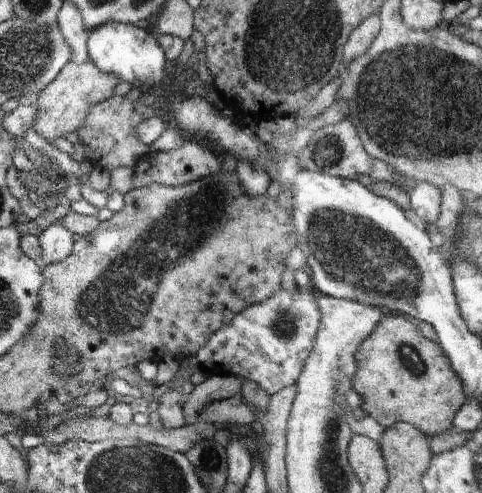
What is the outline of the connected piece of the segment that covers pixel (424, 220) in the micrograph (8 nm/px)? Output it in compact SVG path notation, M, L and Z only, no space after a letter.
M416 182L410 188L410 215L424 228L424 225L434 225L441 211L441 190L428 183Z

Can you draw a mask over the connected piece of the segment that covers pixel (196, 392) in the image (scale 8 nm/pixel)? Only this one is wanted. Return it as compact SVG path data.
M215 374L195 386L190 398L183 403L183 415L187 423L194 422L199 412L212 401L229 399L241 393L244 379L241 376L230 374Z

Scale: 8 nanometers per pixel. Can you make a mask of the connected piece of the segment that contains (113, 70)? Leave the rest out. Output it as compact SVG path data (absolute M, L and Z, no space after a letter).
M105 22L89 32L87 51L89 60L102 72L113 74L119 80L133 83L133 87L155 87L165 78L165 66L168 63L164 51L158 45L157 37L135 25L121 22Z

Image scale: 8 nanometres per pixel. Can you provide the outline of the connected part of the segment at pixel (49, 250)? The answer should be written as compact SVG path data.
M54 222L47 228L46 233L39 236L43 266L62 262L70 256L74 242L72 235L60 222Z

